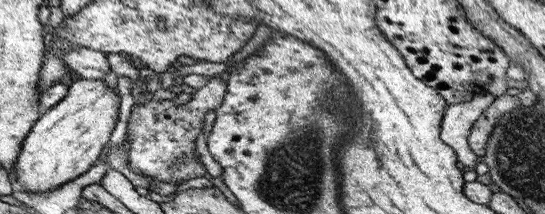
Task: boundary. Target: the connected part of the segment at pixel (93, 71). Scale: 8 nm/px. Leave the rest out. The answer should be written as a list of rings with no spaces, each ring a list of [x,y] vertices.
[[[71,45],[65,53],[61,53],[61,62],[75,72],[76,78],[104,80],[110,68],[105,53],[79,45]]]

